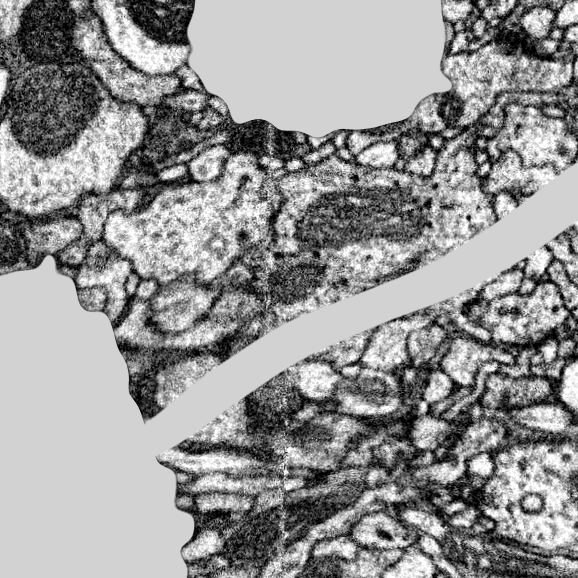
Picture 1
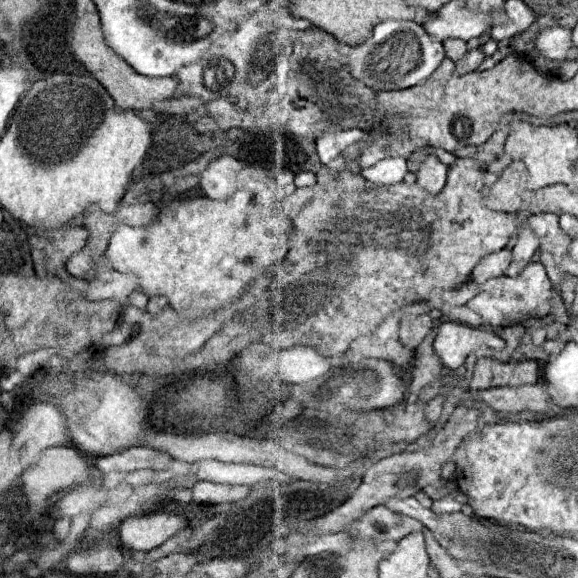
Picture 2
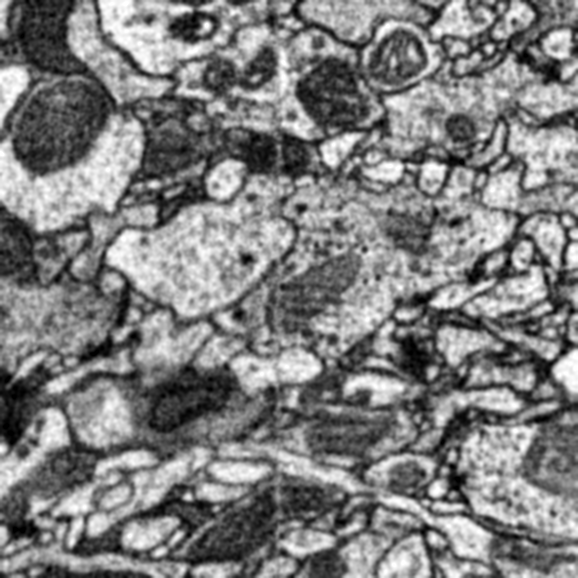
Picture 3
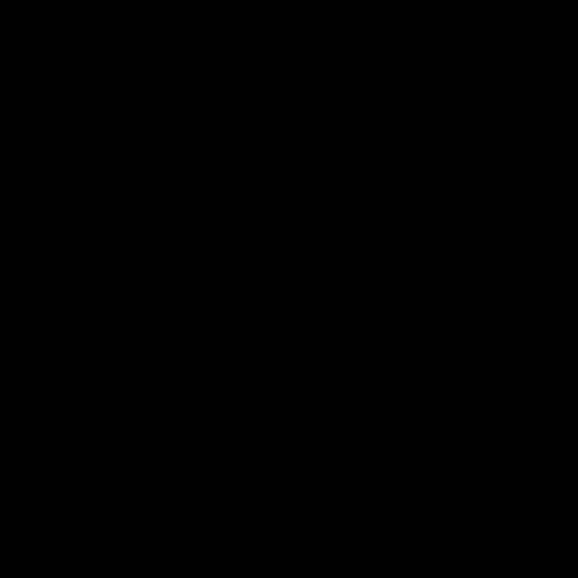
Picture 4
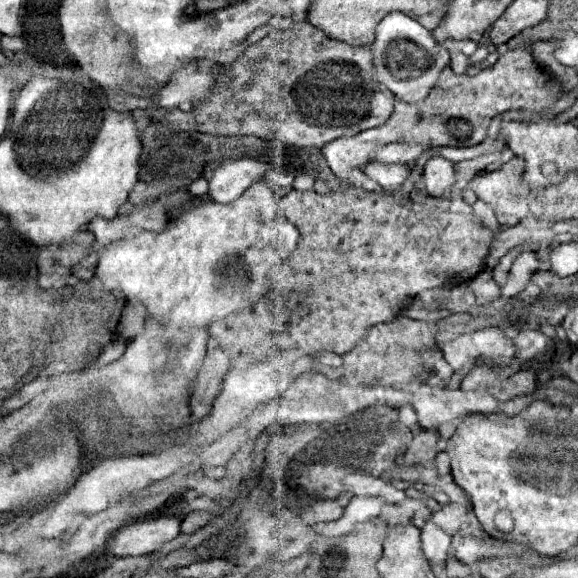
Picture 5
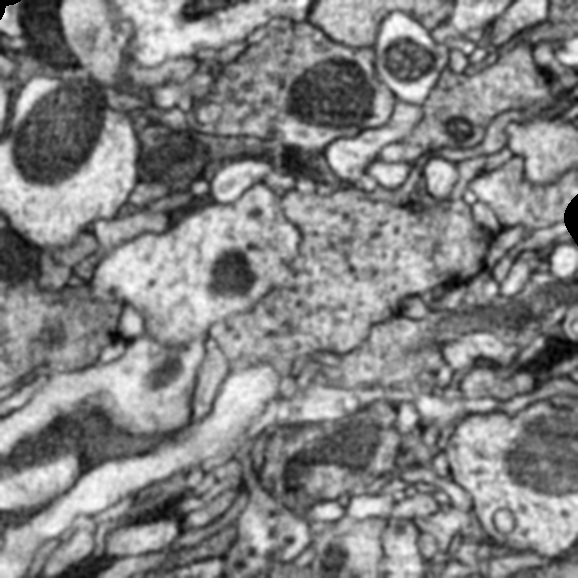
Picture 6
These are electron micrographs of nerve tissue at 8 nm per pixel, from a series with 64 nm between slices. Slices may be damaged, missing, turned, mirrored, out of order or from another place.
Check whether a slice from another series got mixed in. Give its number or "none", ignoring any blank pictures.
none

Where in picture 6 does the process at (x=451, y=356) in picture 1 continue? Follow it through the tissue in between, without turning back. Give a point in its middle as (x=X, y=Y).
(x=462, y=354)

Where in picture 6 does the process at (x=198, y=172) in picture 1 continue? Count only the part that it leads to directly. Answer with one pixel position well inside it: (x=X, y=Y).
(x=236, y=178)

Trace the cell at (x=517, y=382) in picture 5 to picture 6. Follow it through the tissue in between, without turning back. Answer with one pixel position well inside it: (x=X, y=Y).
(x=482, y=384)

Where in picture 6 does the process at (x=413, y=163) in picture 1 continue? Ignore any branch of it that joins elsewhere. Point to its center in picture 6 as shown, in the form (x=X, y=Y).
(x=441, y=176)

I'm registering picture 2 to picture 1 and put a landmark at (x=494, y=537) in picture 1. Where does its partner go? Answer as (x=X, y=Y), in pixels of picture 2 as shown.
(x=480, y=516)

